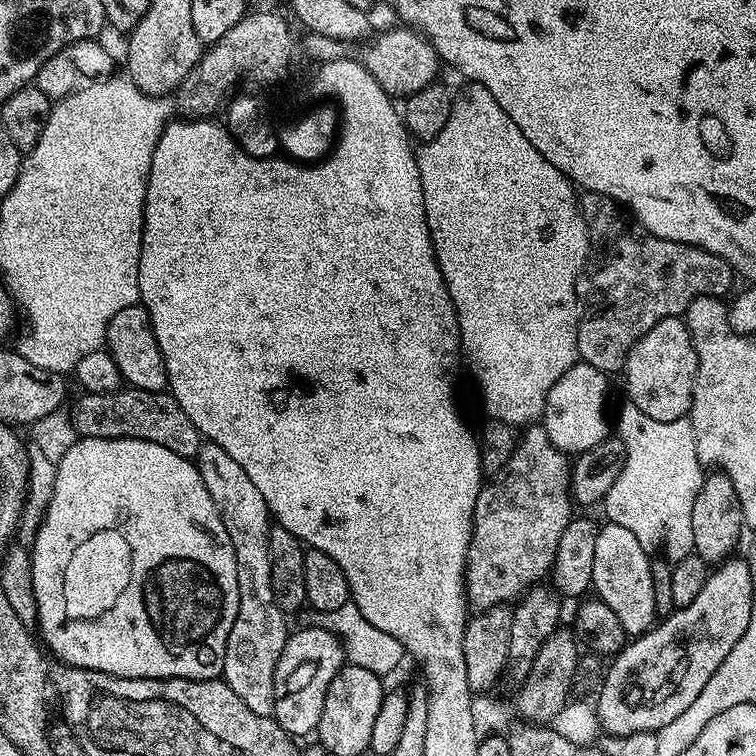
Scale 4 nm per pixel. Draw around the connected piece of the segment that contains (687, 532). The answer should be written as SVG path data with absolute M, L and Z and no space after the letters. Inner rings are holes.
M628 402L614 428L625 444L625 464L602 501L605 517L626 526L649 554L655 553L655 548L664 548L663 555L672 562L693 555L694 526L690 526L690 518L706 468L698 458L691 419L657 422Z

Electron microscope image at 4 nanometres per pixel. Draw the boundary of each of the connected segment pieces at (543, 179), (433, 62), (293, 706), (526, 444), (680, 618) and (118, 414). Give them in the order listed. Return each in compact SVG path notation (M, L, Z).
M469 83L459 93L455 93L450 110L450 118L446 122L442 134L438 138L421 143L416 152L418 174L422 178L422 198L426 206L426 222L430 230L430 238L434 246L434 254L438 266L442 270L442 278L448 287L450 298L456 307L456 321L460 323L460 342L463 355L468 355L468 364L472 367L472 376L480 387L480 396L484 399L487 415L493 420L501 420L507 424L528 426L539 421L544 415L546 398L556 382L568 370L578 363L578 330L582 315L582 296L576 293L576 283L581 283L590 260L590 245L586 222L580 213L580 202L577 189L558 166L550 166L530 141L526 134L514 126L514 118L494 102L494 94L483 88L481 84Z
M399 27L388 28L385 32L377 31L374 38L369 39L364 46L368 48L358 53L358 59L366 66L366 70L370 70L370 74L374 74L378 86L382 86L388 96L407 98L418 90L437 83L439 76L436 75L442 69L442 61L427 36L414 28Z
M300 626L288 637L282 650L282 658L278 658L278 666L274 670L274 706L272 716L286 730L289 736L301 738L317 731L322 718L322 706L326 706L326 690L330 690L330 682L334 682L334 674L346 663L344 646L335 633L319 627Z
M525 427L510 462L506 462L502 471L491 477L478 494L468 567L464 570L464 590L469 605L483 610L495 604L519 601L529 588L551 573L558 538L562 538L562 530L566 530L574 518L569 475L569 457L550 442L547 429Z
M729 558L709 575L708 581L698 590L698 598L684 608L676 608L667 618L661 619L643 635L637 635L625 643L622 651L616 653L611 661L612 669L604 676L604 685L600 688L600 701L595 701L597 718L605 733L616 738L623 738L639 732L659 732L666 722L674 722L698 694L702 694L702 686L710 682L710 678L722 666L726 654L738 646L738 638L746 634L746 626L750 626L750 610L754 607L752 588L754 582L750 578L748 560Z
M121 386L112 392L84 392L81 400L70 408L73 428L80 438L134 438L146 442L158 442L174 454L195 458L200 453L202 437L190 422L190 414L178 406L171 392L142 390Z

